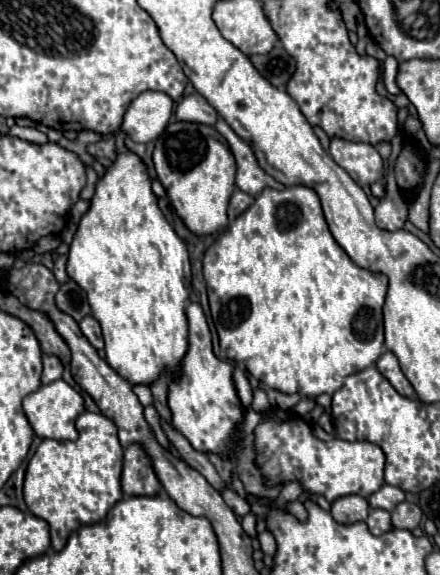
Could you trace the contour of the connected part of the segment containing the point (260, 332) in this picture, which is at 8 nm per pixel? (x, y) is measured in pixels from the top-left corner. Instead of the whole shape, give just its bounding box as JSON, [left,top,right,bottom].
[203,186,387,394]

